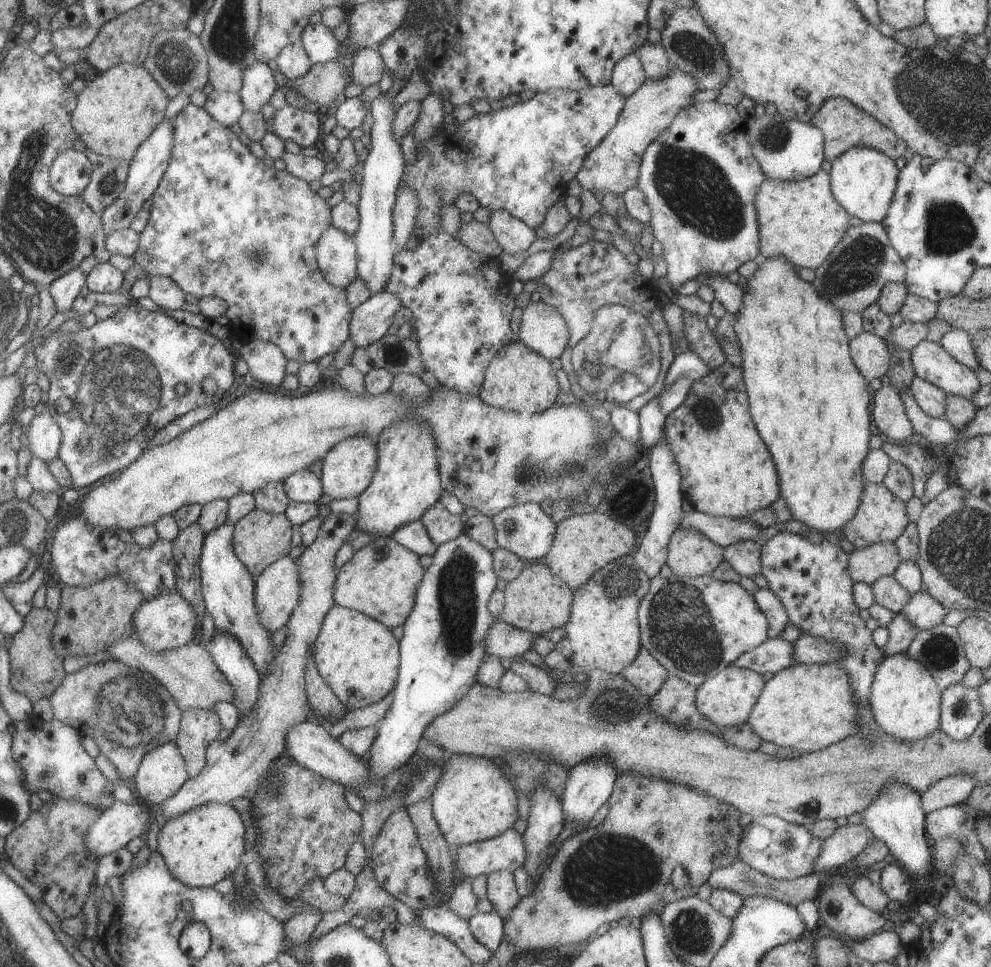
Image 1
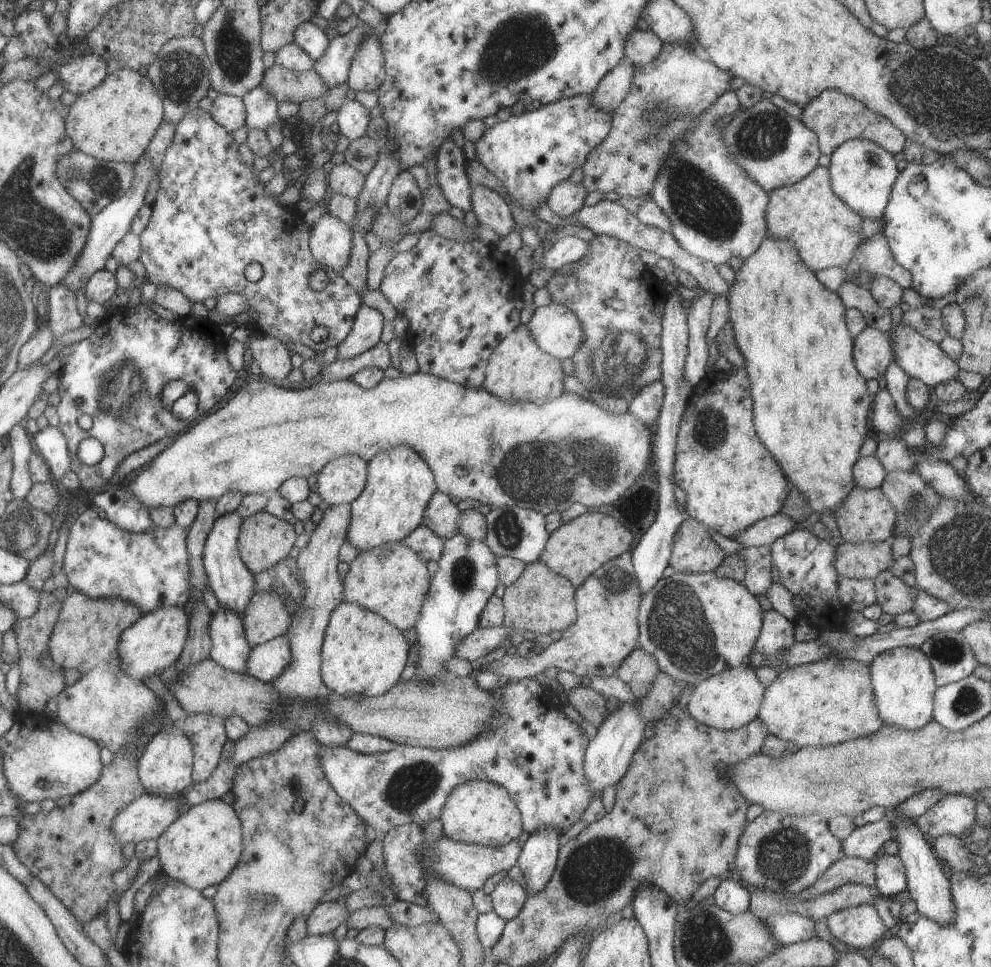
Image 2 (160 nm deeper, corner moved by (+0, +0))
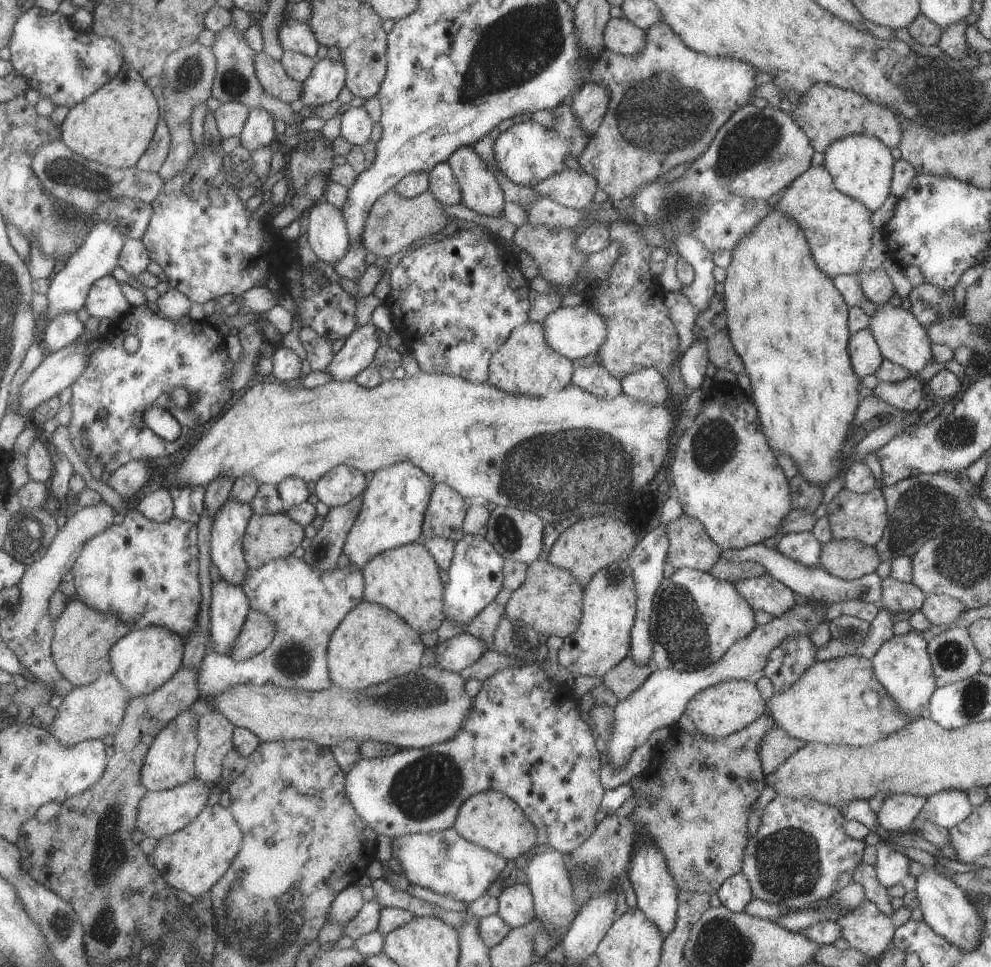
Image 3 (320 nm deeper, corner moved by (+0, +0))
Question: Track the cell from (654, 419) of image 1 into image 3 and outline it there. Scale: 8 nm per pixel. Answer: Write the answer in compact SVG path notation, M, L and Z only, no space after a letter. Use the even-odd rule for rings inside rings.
M651 367L623 375L620 387L628 397L650 405L668 403L670 396L666 380Z

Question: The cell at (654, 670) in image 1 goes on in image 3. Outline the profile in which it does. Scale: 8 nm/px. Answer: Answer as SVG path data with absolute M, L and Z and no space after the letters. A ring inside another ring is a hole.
M627 656L600 679L602 684L613 692L617 700L622 701L643 684L652 670L651 667L638 667L632 658Z

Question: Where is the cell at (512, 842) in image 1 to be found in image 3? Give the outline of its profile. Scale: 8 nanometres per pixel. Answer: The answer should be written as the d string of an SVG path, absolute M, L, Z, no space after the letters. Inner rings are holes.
M453 827L442 831L413 833L391 839L391 857L398 863L399 873L413 885L428 888L467 903L485 893L485 889L505 868L505 859L478 844L465 840Z

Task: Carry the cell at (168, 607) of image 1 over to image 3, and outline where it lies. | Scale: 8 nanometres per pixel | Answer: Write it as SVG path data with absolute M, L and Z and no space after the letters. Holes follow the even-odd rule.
M156 626L133 627L109 649L110 672L127 691L130 698L153 692L180 668L183 658L181 639L166 628Z

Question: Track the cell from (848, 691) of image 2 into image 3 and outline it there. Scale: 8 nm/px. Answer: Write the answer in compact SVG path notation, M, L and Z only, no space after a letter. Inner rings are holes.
M853 655L815 661L787 690L773 692L766 704L775 726L780 726L789 736L806 743L869 746L913 720L912 716L898 709L895 701L879 684L871 661ZM865 692L873 694L873 698L867 700L873 702L873 706L863 701Z

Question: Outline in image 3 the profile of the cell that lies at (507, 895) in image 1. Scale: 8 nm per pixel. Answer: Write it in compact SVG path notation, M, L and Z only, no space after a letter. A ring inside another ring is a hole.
M526 884L503 888L498 900L498 915L510 926L517 928L534 920L534 902Z

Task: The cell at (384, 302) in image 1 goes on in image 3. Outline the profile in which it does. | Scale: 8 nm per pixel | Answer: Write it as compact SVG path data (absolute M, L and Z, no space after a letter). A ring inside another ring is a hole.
M373 323L355 329L333 355L324 372L335 382L351 381L367 366L373 364L375 351L380 347L377 328Z

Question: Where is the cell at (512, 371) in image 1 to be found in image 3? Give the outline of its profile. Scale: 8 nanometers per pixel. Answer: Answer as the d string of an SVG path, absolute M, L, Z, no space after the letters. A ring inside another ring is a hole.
M527 320L516 326L497 352L493 353L486 382L511 394L545 397L570 383L573 371L571 363L568 358L548 347L541 323Z

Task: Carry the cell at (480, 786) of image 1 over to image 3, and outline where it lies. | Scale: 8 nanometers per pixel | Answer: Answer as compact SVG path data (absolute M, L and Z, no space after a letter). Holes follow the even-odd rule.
M485 791L471 795L458 808L452 826L465 840L490 850L505 860L513 860L536 844L535 827L523 811L501 791Z

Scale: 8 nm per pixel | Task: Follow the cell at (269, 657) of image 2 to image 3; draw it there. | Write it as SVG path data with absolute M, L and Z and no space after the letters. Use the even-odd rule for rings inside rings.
M287 555L256 569L248 568L240 587L248 598L249 608L261 611L273 621L273 638L265 650L241 662L207 651L196 670L199 698L213 697L233 685L256 687L271 683L290 691L322 691L333 685L326 663L329 637L341 619L364 600L361 570L349 564L342 569L320 571L302 558Z

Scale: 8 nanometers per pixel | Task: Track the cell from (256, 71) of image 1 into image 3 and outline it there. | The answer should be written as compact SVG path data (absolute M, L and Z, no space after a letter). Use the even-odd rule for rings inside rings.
M252 108L238 138L240 145L252 153L261 147L272 147L275 133L273 117L266 110Z

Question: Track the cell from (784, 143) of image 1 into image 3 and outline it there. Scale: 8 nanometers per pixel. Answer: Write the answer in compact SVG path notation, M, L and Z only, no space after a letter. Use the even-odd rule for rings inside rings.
M757 102L738 108L719 127L709 146L676 179L660 183L655 178L638 186L629 196L630 202L644 217L645 226L662 232L668 249L665 268L657 276L660 289L679 293L683 288L673 272L679 258L674 237L691 235L694 219L706 205L723 201L728 195L765 200L805 172L813 152L814 148L789 113L769 103Z

